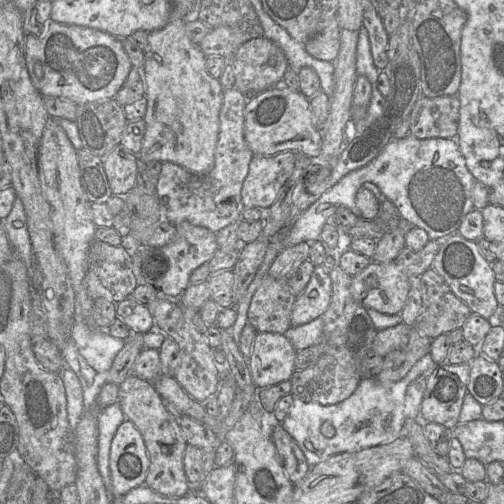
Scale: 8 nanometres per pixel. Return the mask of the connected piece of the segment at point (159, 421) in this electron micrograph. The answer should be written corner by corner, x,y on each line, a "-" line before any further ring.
134,374
129,375
119,385
118,403
126,419
140,431
147,448
150,466
144,485
167,497
179,498
190,493
183,464
187,442
179,423
168,412
154,384

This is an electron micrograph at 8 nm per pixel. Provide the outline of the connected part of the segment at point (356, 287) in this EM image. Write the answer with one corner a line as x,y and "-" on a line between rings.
371,262
362,272
352,277
351,293
364,308
372,308
387,315
400,314
411,288
411,278
395,262

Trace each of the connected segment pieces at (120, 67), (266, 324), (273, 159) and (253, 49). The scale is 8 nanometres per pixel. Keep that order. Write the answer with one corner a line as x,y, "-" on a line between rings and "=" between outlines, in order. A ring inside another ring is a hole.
51,20
38,36
25,36
25,61
29,77
43,97
67,98
77,105
113,99
132,68
120,38
94,28
-
36,62
43,67
41,79
34,72
=
265,275
252,297
248,323
257,333
285,334
291,327
291,313
296,298
290,290
288,280
=
284,151
272,156
253,156
241,190
245,208
267,211
291,176
296,154
=
264,36
246,41
229,61
235,76
234,88
244,95
275,87
289,68
283,50

